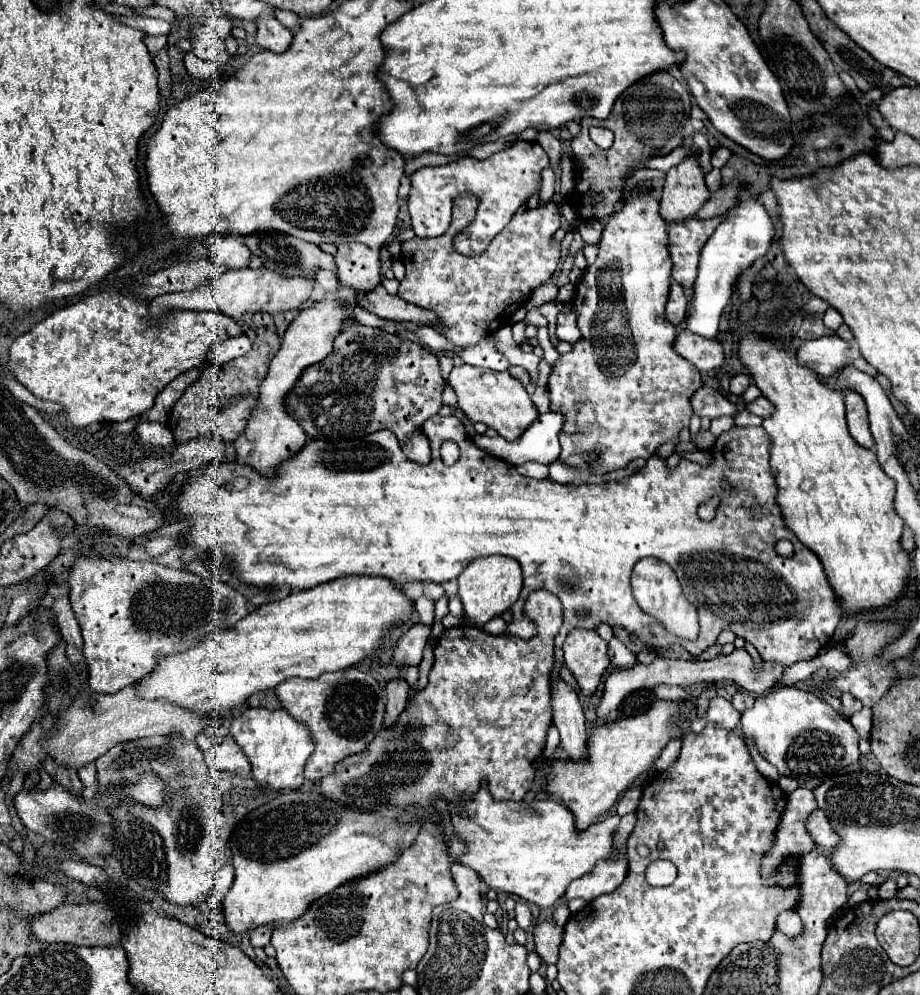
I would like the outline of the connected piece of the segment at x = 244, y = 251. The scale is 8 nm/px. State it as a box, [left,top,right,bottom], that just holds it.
[210,236,251,269]

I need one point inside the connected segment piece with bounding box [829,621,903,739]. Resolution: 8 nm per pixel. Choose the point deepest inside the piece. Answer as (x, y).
(872, 677)

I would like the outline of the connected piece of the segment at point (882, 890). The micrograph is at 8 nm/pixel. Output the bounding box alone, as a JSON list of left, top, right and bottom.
[877,879,897,901]

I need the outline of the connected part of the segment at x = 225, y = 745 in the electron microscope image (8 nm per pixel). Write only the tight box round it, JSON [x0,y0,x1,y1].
[207,735,251,777]

